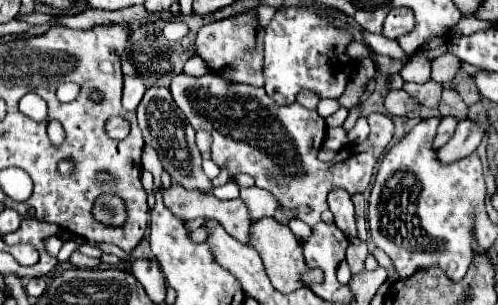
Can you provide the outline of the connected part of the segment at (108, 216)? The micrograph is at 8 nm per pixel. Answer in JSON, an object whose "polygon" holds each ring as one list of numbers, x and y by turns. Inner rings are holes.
{"polygon":[[102,194,96,204,94,204,94,218,104,222,104,224,112,224,112,226,120,226,126,220,126,210,124,204,118,196,112,194]]}

